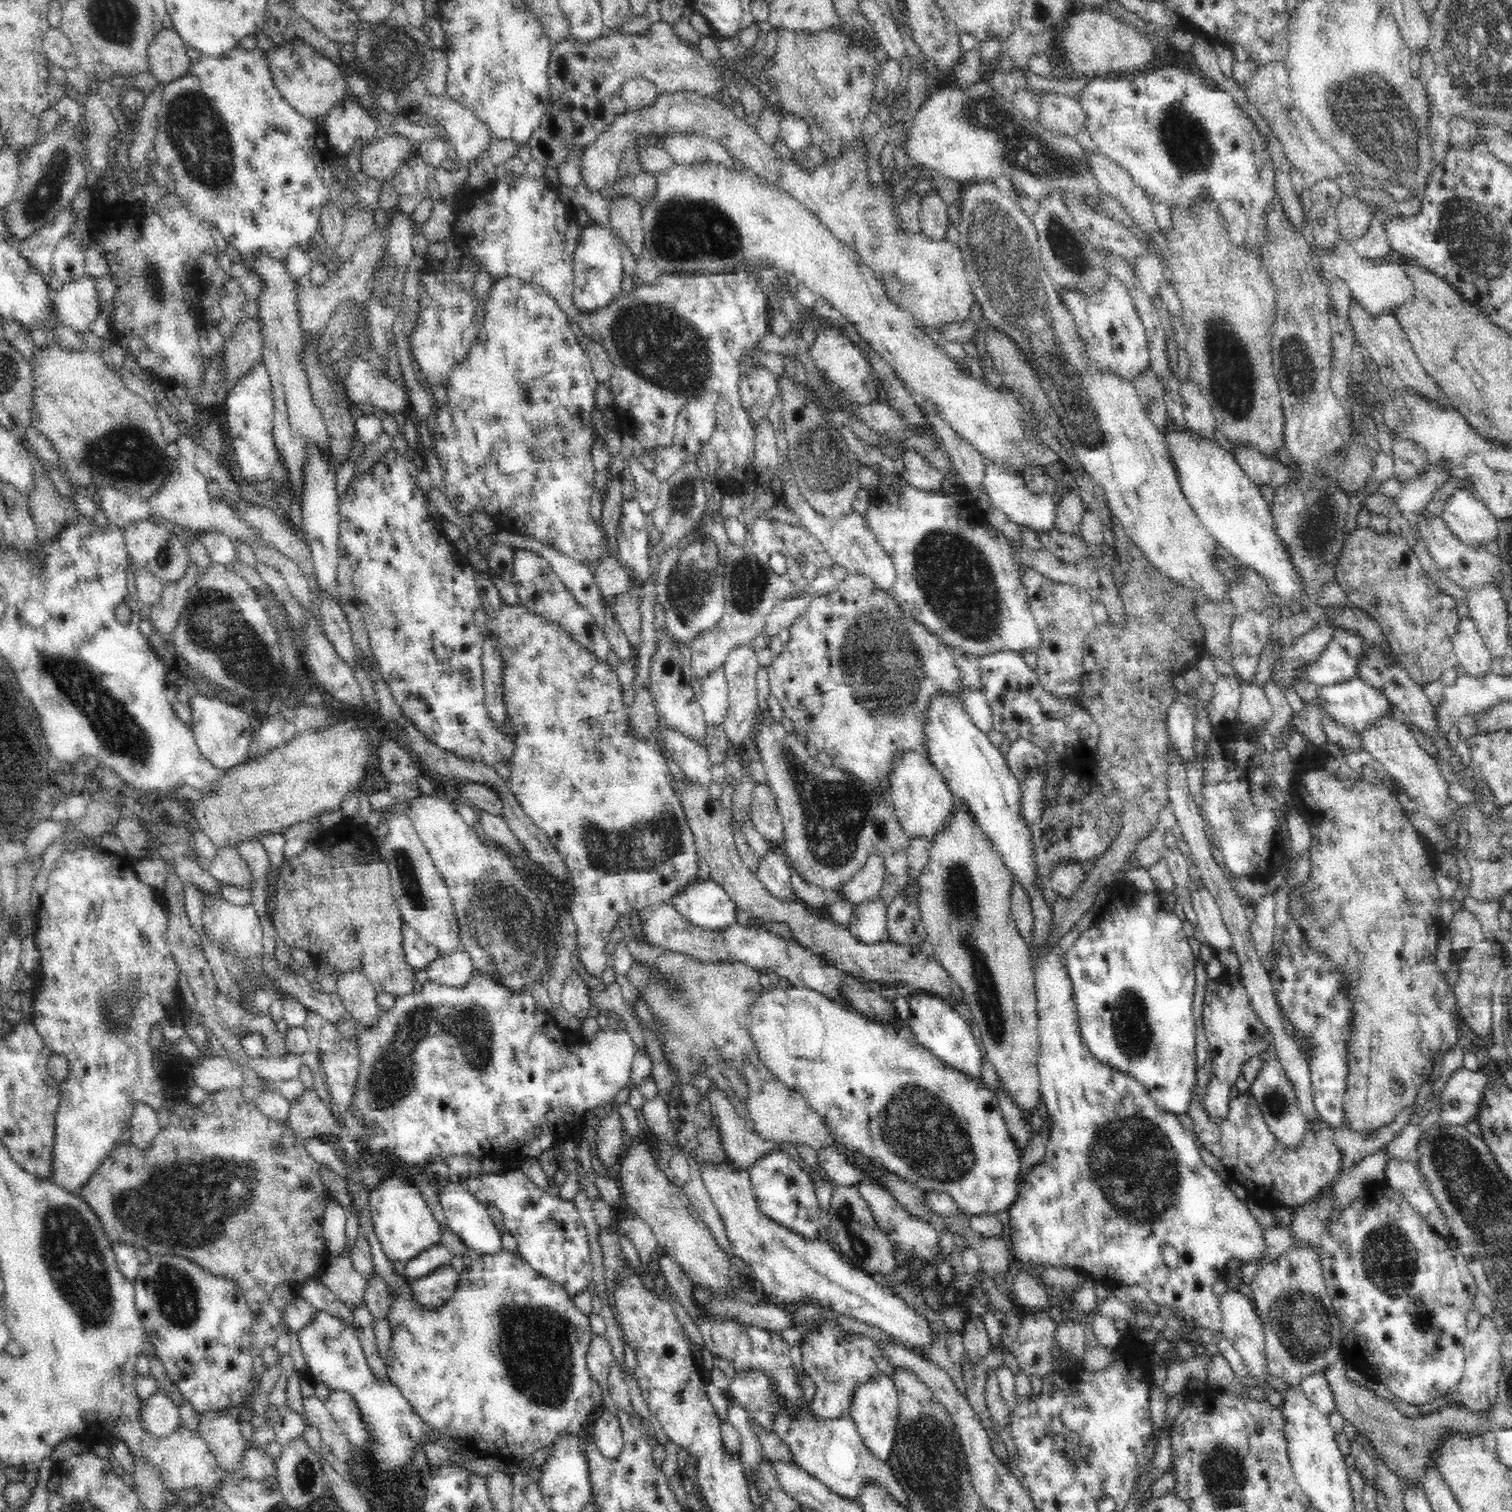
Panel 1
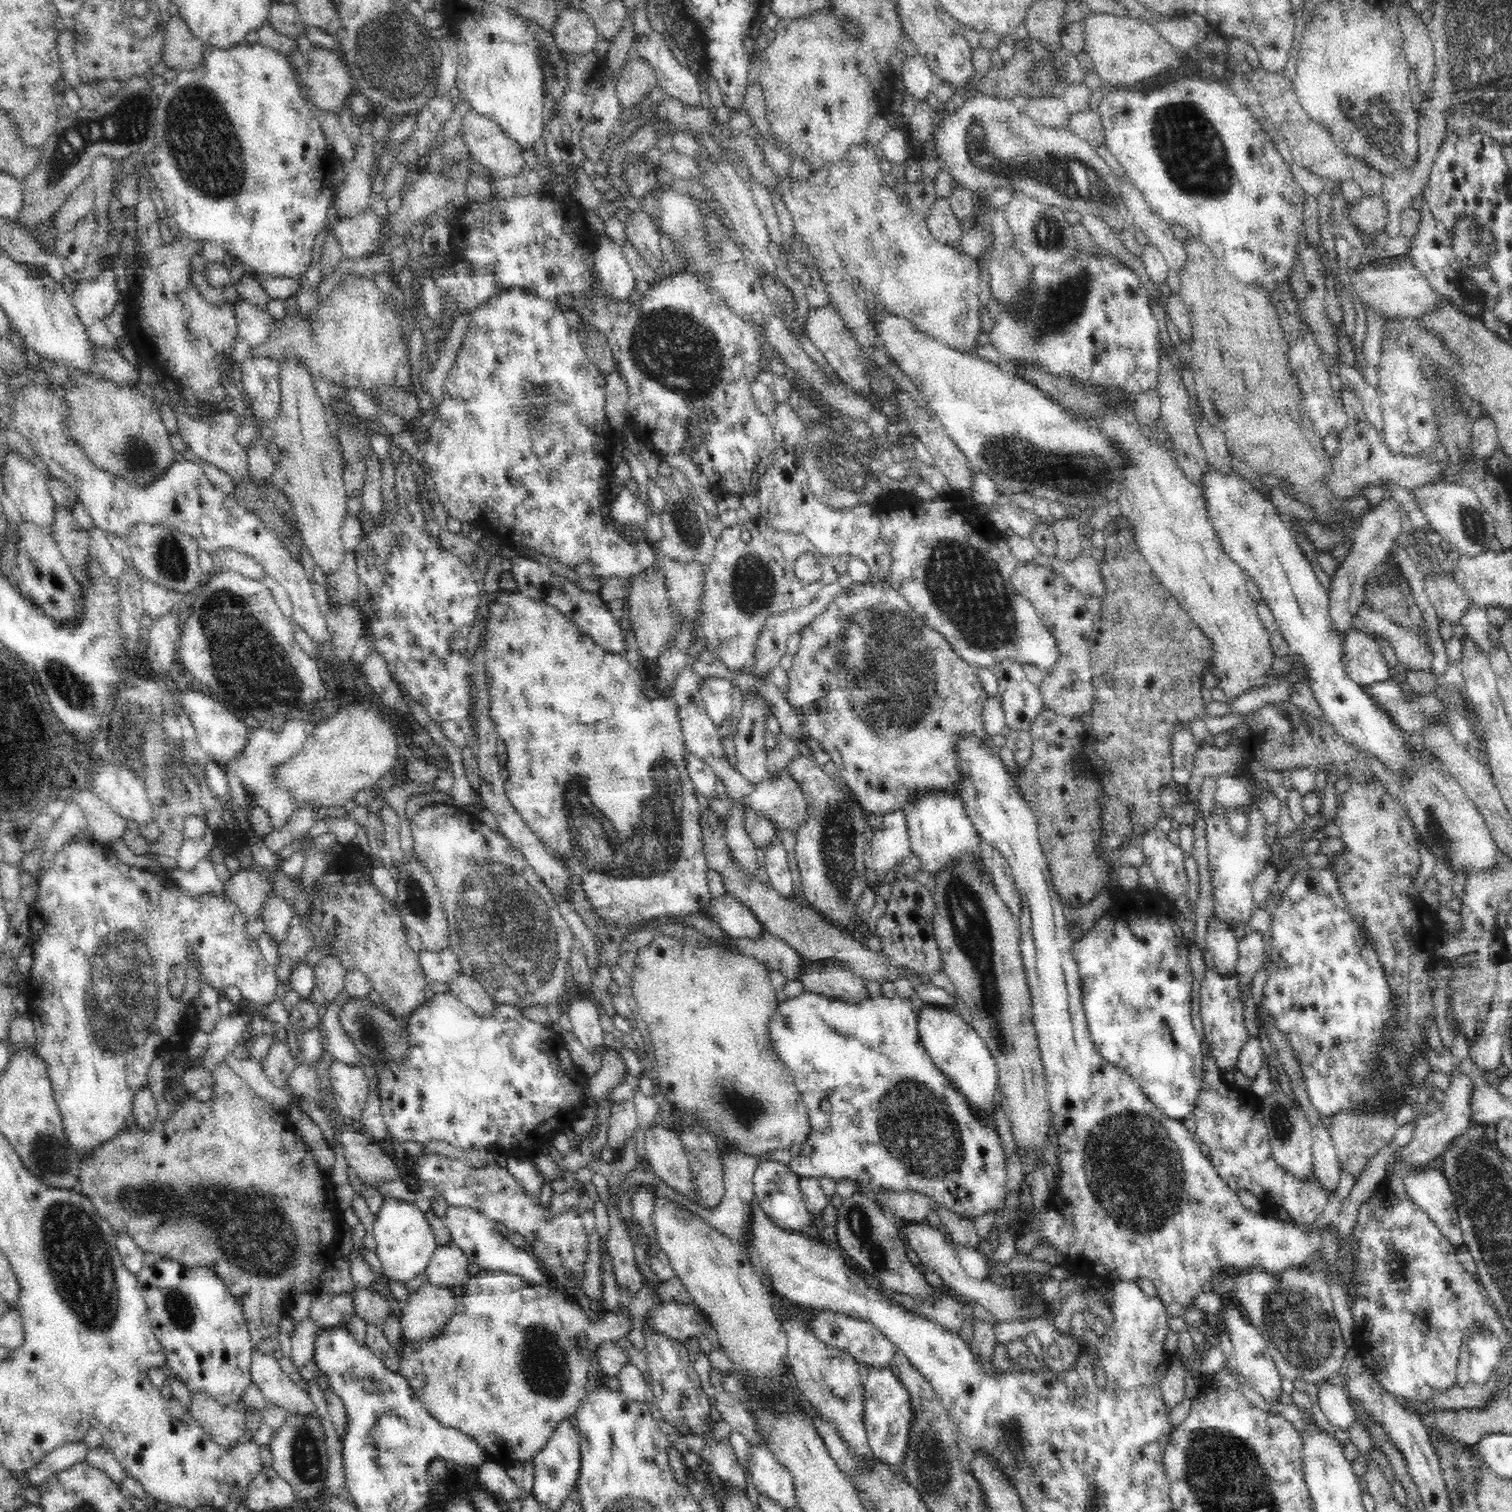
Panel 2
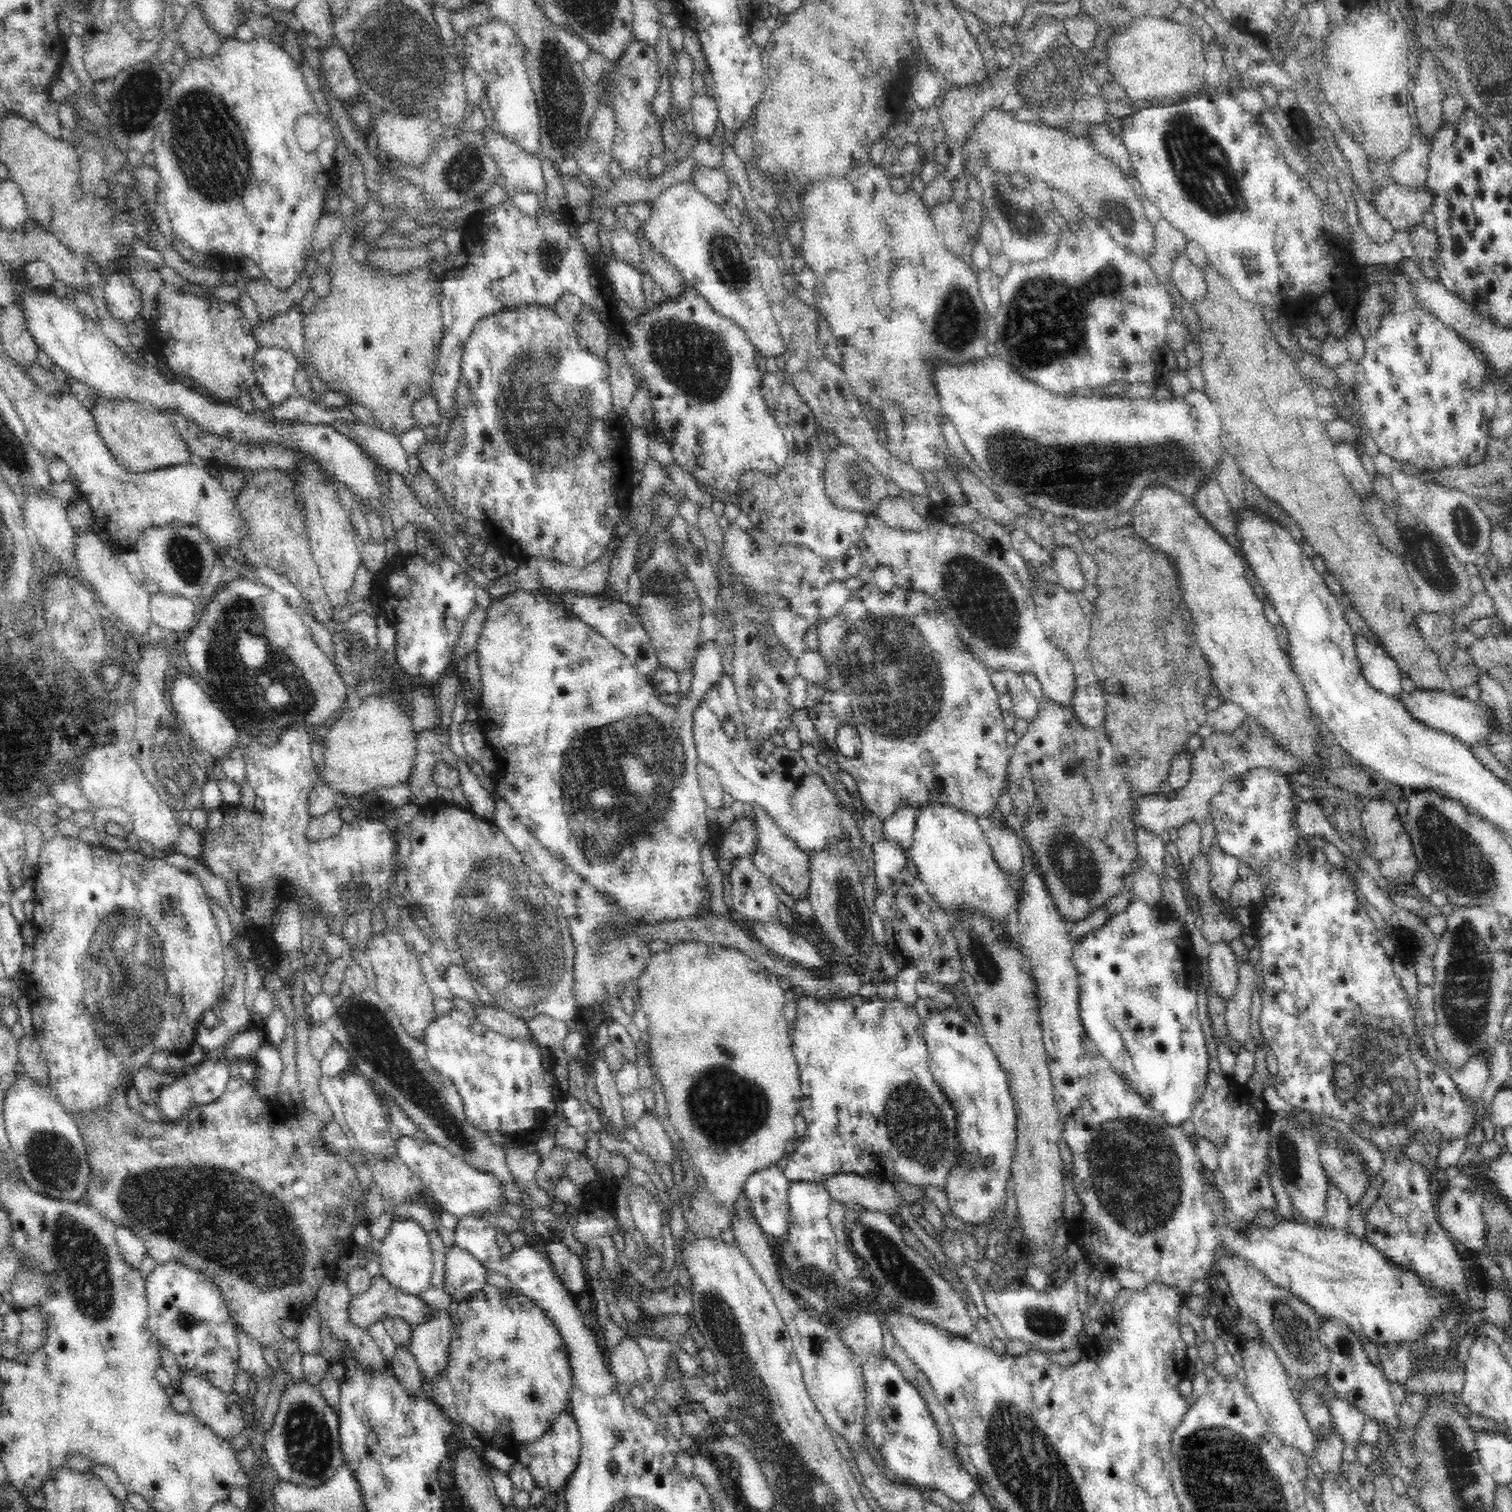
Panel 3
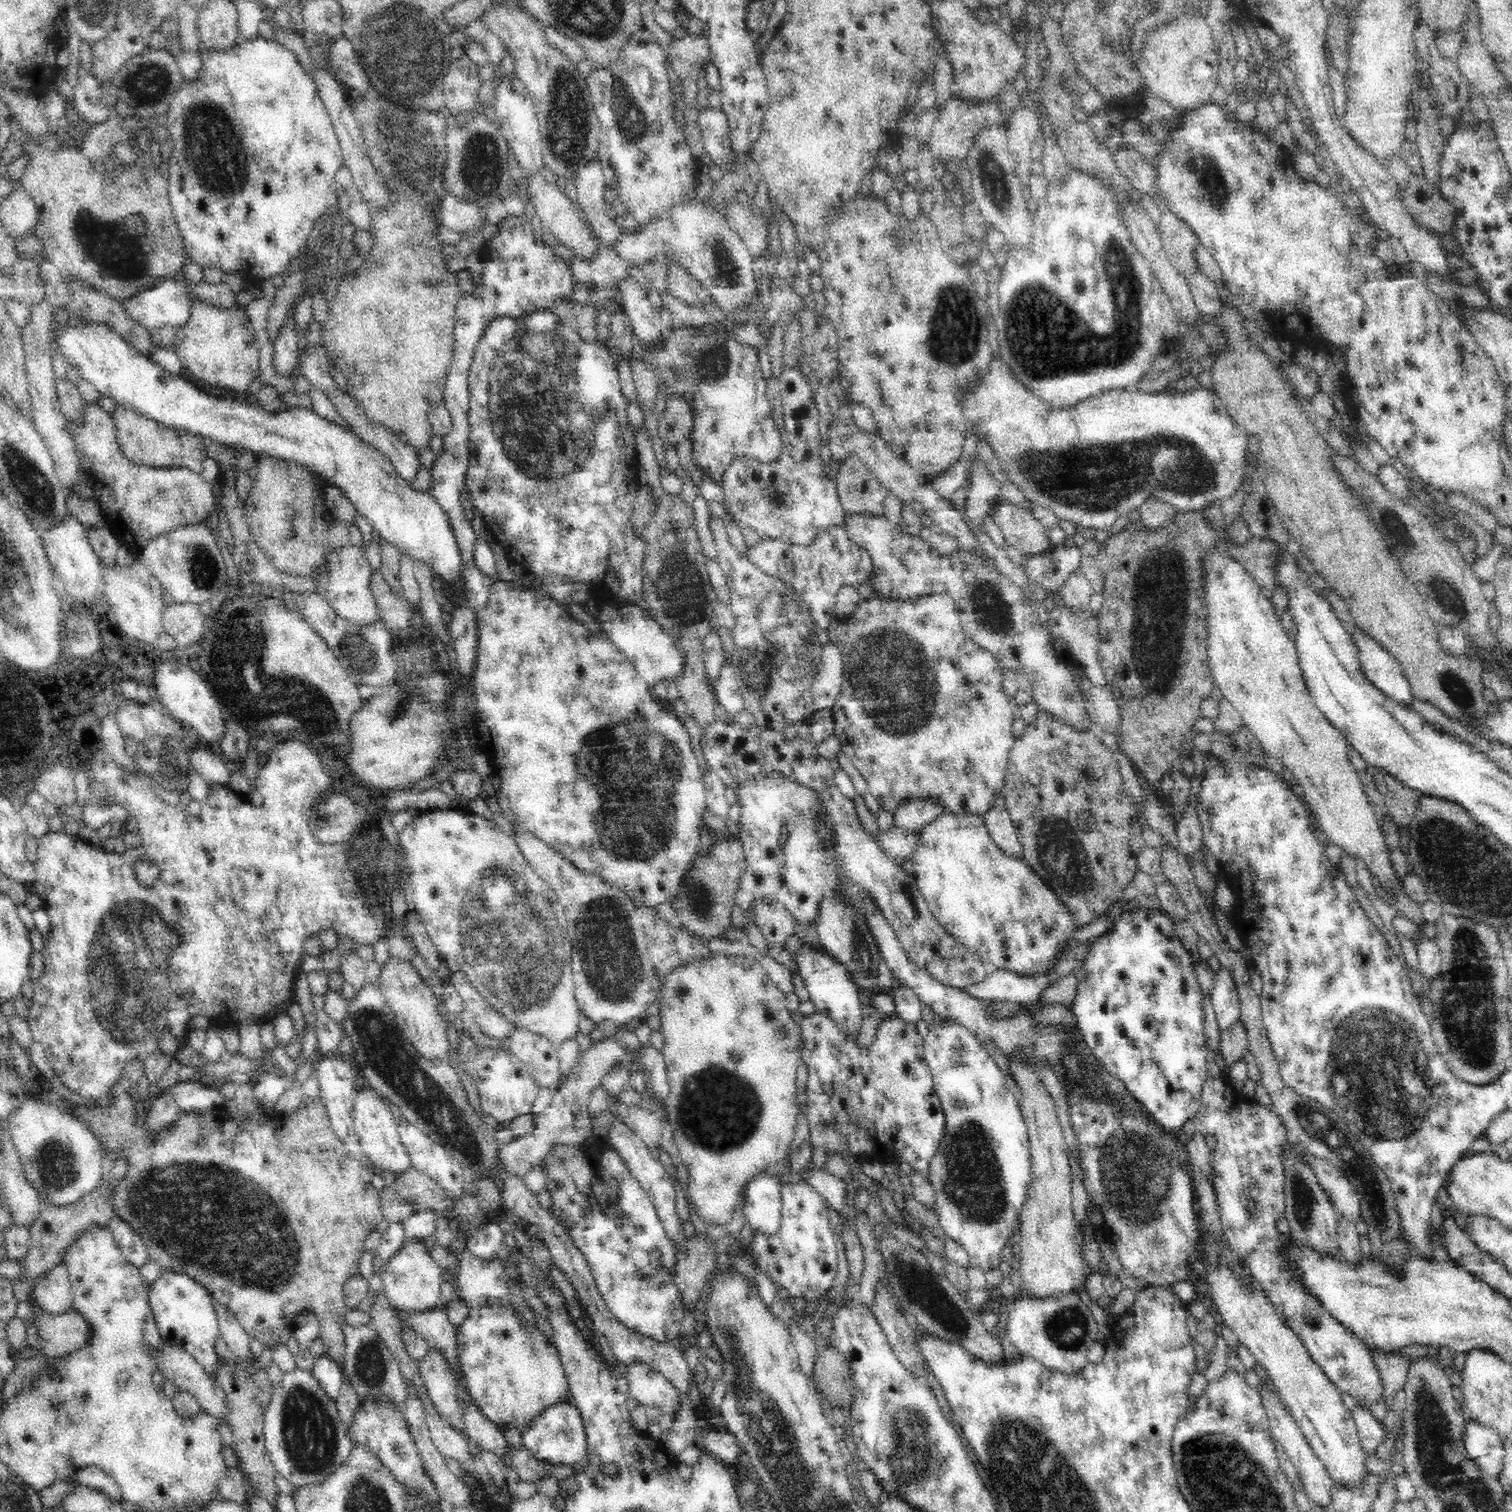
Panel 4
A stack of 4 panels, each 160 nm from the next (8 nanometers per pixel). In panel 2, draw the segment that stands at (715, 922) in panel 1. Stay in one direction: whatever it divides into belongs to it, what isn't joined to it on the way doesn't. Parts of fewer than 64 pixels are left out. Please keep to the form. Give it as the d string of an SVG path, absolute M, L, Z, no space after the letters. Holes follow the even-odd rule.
M726 894L718 899L713 896L711 906L702 913L710 914L712 919L716 919L734 940L760 941L769 934L765 924L760 922L755 913L734 896Z

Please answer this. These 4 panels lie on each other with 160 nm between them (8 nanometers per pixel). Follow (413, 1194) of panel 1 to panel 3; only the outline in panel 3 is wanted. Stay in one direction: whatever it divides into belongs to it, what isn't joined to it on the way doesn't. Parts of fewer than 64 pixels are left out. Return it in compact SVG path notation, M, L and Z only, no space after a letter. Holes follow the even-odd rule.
M393 1220L390 1230L381 1240L381 1247L377 1258L381 1262L381 1271L385 1280L408 1296L420 1296L420 1292L431 1288L430 1274L432 1274L432 1249L426 1232L413 1220Z

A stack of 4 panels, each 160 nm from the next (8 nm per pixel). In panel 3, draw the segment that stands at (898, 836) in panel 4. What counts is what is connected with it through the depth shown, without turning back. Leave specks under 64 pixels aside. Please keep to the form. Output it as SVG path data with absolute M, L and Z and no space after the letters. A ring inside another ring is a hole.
M894 839L876 841L873 845L873 859L876 871L876 885L884 888L898 875L908 862L909 849Z

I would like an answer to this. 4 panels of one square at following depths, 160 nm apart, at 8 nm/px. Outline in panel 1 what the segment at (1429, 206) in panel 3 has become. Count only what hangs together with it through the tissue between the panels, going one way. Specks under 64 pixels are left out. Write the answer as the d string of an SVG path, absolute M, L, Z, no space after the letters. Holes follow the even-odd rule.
M1345 196L1340 200L1340 206L1336 208L1336 217L1338 217L1340 231L1342 231L1342 240L1352 242L1368 234L1373 214L1367 202L1355 196Z

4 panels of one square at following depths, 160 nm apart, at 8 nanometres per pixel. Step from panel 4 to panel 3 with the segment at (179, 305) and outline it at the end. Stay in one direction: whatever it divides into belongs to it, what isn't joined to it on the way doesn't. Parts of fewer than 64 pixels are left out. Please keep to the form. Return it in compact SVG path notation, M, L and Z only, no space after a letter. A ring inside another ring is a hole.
M114 274L106 278L104 283L105 302L112 316L126 323L143 320L142 290L131 283L130 277Z

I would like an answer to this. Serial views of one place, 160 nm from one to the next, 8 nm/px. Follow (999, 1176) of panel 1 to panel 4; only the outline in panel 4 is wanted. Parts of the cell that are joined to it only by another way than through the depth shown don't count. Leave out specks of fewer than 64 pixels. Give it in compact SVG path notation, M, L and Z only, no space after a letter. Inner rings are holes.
M814 1012L809 1016L804 1016L799 1022L799 1033L802 1041L801 1058L804 1059L808 1065L808 1077L806 1081L807 1086L807 1112L808 1128L810 1138L808 1142L812 1146L812 1163L818 1167L824 1167L826 1158L829 1155L841 1154L844 1156L854 1156L861 1159L865 1164L870 1160L880 1162L882 1164L895 1161L899 1158L902 1162L908 1163L913 1170L917 1170L922 1176L927 1178L927 1172L932 1157L936 1154L936 1148L940 1146L941 1136L944 1134L945 1116L941 1108L941 1102L934 1088L933 1076L924 1058L923 1052L923 1038L918 1034L916 1024L910 1024L898 1019L894 1012L881 1022L876 1030L876 1036L872 1045L869 1048L861 1048L856 1043L856 1038L846 1038L840 1029L828 1017L824 1017L822 1013Z

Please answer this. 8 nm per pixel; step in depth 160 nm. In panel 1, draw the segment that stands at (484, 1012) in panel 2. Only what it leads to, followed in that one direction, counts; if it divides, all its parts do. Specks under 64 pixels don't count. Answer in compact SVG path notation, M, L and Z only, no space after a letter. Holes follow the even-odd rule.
M458 949L436 958L425 972L432 984L456 989L466 988L472 982L474 970L475 966L469 954Z

